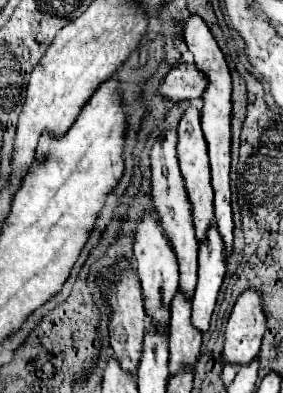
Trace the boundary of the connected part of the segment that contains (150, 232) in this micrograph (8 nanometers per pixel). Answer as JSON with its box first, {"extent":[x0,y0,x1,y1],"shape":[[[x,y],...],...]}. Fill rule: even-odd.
{"extent":[134,213,178,329],"shape":[[[146,213],[142,223],[138,225],[134,257],[138,263],[136,271],[142,285],[144,307],[146,307],[146,315],[150,317],[150,325],[158,329],[166,329],[170,323],[170,303],[178,289],[178,261],[174,259],[174,253],[170,253],[170,243],[166,243],[166,237],[162,235],[162,227],[158,227],[156,213]]]}

